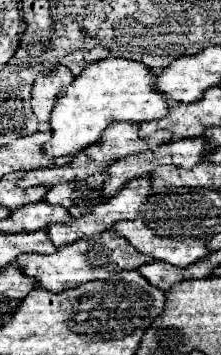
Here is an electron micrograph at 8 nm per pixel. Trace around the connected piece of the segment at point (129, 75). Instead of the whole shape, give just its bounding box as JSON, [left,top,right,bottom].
[45,58,167,158]

